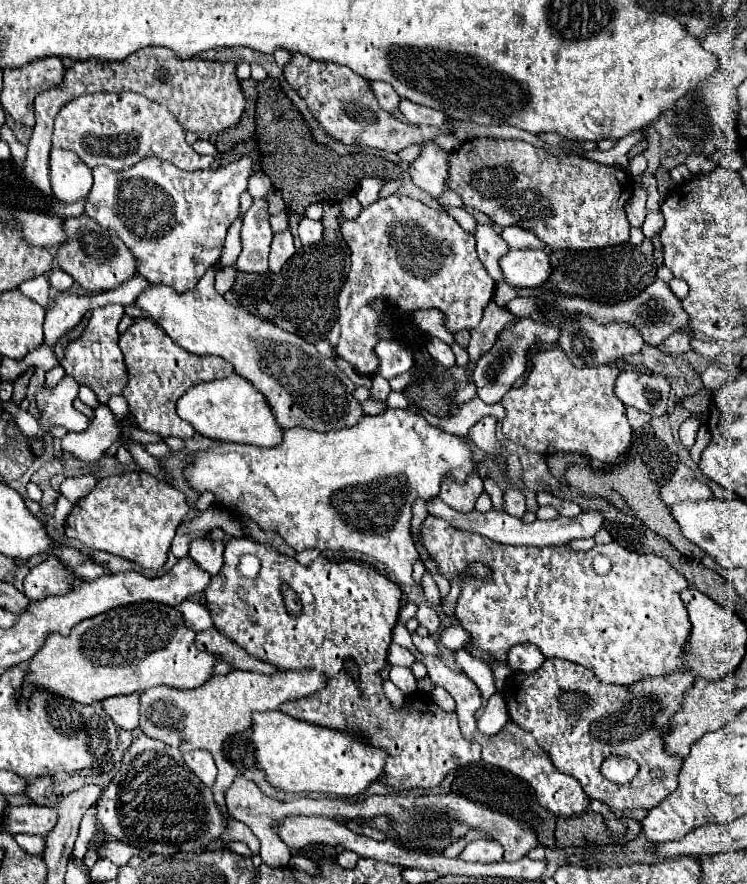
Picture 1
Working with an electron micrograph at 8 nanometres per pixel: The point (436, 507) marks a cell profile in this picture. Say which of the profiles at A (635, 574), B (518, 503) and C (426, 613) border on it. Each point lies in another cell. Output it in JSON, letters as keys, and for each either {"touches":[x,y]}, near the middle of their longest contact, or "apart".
{"A":{"touches":[461,528]},"B":{"touches":[512,514]},"C":"apart"}

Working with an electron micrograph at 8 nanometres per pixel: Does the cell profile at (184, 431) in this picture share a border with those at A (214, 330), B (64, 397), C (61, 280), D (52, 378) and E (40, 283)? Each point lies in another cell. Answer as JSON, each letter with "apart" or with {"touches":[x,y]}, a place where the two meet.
{"A":{"touches":[188,350]},"B":"apart","C":"apart","D":"apart","E":"apart"}

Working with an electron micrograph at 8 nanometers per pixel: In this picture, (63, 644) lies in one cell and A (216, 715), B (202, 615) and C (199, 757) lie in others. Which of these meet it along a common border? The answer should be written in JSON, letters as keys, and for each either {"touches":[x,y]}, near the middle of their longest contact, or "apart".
{"A":{"touches":[177,688]},"B":{"touches":[184,621]},"C":"apart"}

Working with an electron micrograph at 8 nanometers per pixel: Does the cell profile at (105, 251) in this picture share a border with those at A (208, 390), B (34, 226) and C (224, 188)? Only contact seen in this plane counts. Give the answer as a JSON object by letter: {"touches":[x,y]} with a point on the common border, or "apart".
{"A":"apart","B":{"touches":[66,235]},"C":{"touches":[118,237]}}

